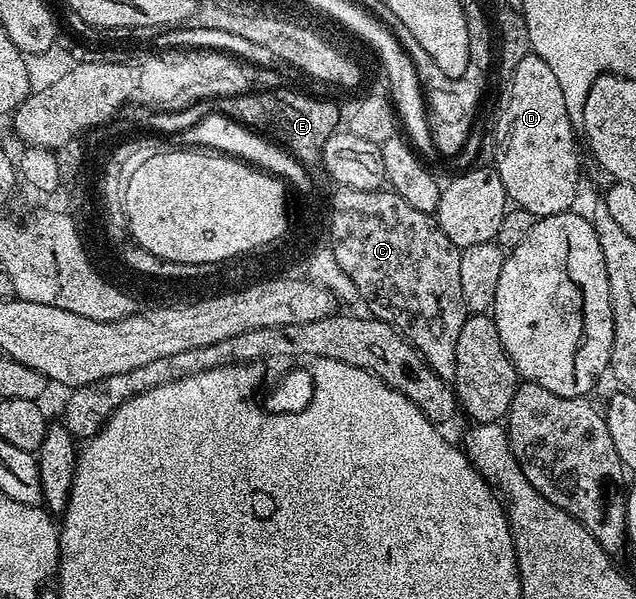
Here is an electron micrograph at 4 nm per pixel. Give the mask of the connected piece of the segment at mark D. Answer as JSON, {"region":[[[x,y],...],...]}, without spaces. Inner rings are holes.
{"region":[[[534,54],[526,55],[522,58],[522,62],[518,62],[518,66],[514,66],[514,70],[507,77],[508,89],[504,92],[504,101],[500,104],[500,117],[496,120],[496,161],[494,167],[498,178],[502,178],[502,186],[506,190],[509,201],[515,207],[522,210],[530,210],[530,214],[534,217],[553,216],[559,212],[569,211],[573,207],[572,204],[576,200],[576,191],[580,188],[580,156],[576,153],[576,136],[572,120],[566,114],[566,101],[562,98],[562,86],[558,86],[558,78],[554,78],[554,70],[550,70],[550,66],[546,66],[546,62],[542,62],[542,58],[538,58]]]}

